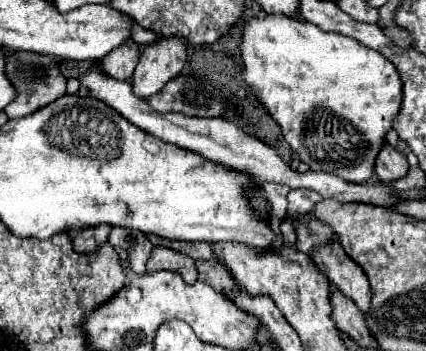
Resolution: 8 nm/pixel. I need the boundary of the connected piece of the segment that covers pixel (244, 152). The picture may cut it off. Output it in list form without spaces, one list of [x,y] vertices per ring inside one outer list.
[[[99,68],[89,70],[87,76],[83,76],[79,80],[81,80],[81,86],[89,88],[93,98],[101,98],[103,102],[107,102],[107,106],[115,108],[123,118],[127,118],[129,122],[133,122],[141,130],[153,134],[155,138],[161,138],[163,142],[175,144],[175,146],[191,150],[191,152],[199,152],[201,156],[205,156],[205,158],[209,158],[217,164],[231,166],[231,170],[237,170],[237,172],[249,176],[259,186],[265,184],[265,182],[287,184],[291,188],[315,190],[323,198],[333,196],[341,202],[371,202],[371,204],[379,204],[379,206],[385,206],[385,208],[391,208],[393,204],[401,202],[399,198],[395,198],[395,190],[391,190],[385,184],[359,186],[359,184],[343,182],[343,178],[339,178],[335,174],[327,174],[327,172],[313,172],[313,170],[307,170],[305,174],[295,172],[287,164],[283,164],[283,160],[281,160],[281,156],[277,154],[275,148],[263,144],[255,136],[245,134],[239,126],[235,126],[229,120],[223,120],[223,118],[189,118],[189,116],[181,116],[181,114],[159,114],[159,112],[151,110],[147,100],[141,100],[133,94],[131,82],[121,82],[121,80],[109,78]]]

